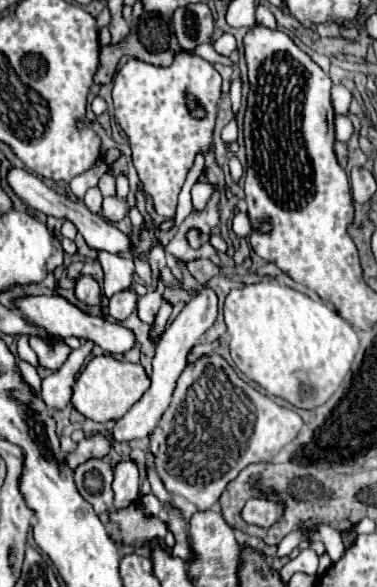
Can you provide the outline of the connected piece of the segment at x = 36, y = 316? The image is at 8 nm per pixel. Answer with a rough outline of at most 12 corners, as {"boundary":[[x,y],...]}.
{"boundary":[[28,296],[16,308],[62,338],[92,340],[108,354],[136,344],[130,328],[84,314],[62,296]]}

